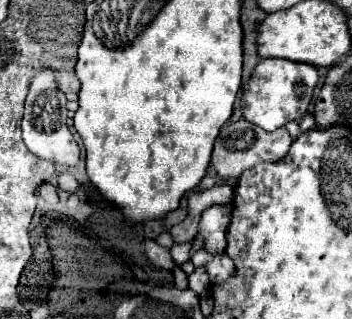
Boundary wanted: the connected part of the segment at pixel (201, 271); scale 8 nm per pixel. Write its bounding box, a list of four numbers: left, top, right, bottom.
[188,267,210,295]

